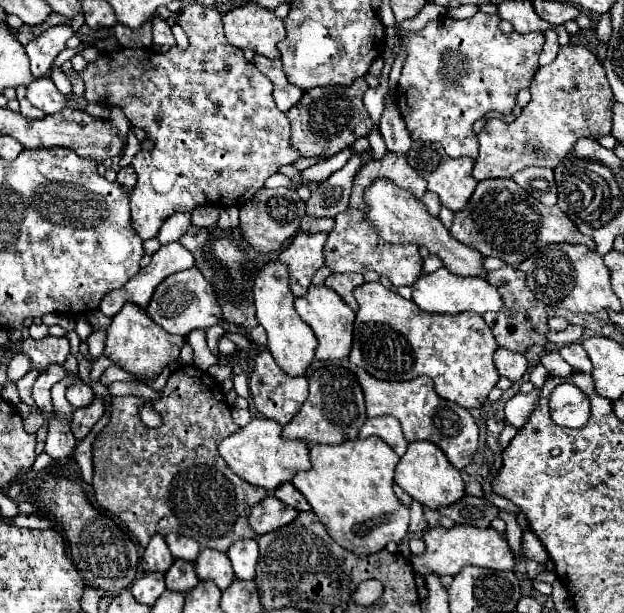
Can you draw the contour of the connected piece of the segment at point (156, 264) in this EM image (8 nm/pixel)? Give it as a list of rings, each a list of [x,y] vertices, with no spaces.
[[[177,241],[169,243],[169,245],[161,247],[153,255],[151,263],[147,267],[143,267],[135,277],[131,277],[125,283],[125,287],[121,287],[117,291],[109,291],[105,295],[105,299],[101,301],[99,309],[107,317],[115,317],[125,303],[133,303],[133,305],[145,309],[155,287],[163,279],[167,279],[173,273],[185,271],[189,267],[193,267],[193,255],[181,243],[177,243]]]

